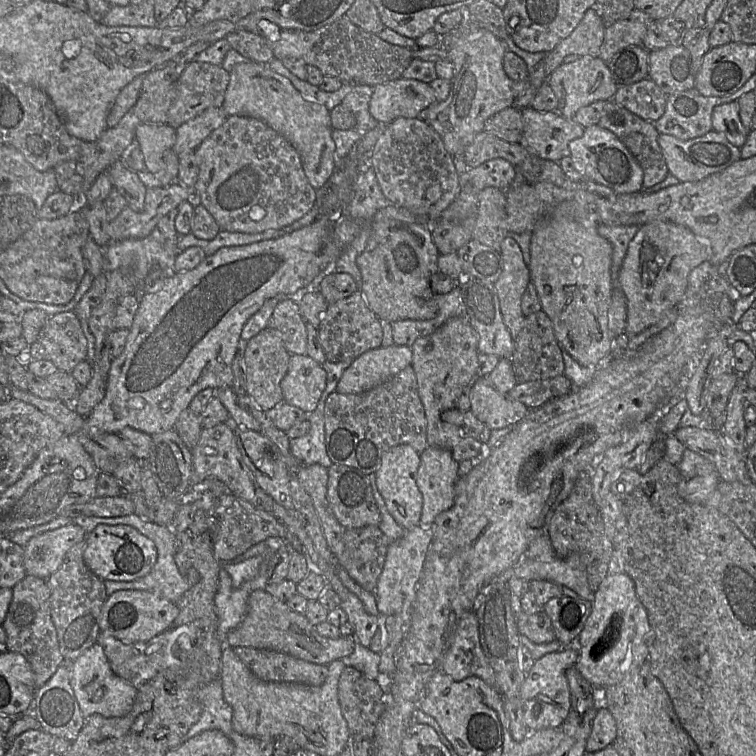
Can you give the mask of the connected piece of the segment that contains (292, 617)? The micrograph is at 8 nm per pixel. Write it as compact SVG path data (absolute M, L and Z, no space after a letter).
M265 589L253 591L248 598L247 613L242 622L225 637L225 645L235 647L253 647L283 652L293 657L328 665L352 654L354 637L340 636L326 638L317 632L307 617L293 611L285 602L278 600Z

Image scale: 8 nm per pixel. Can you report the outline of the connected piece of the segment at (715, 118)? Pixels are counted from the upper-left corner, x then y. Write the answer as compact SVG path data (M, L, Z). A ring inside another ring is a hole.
M737 101L717 105L712 113L712 127L714 131L721 132L734 146L741 148L748 135L739 116Z

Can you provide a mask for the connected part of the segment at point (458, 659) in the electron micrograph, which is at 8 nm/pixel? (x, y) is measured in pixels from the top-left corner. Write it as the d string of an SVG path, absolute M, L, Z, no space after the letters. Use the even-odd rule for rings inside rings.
M473 613L464 614L458 621L441 672L456 681L471 676L478 677L493 689L496 688L495 673L482 655L478 620Z

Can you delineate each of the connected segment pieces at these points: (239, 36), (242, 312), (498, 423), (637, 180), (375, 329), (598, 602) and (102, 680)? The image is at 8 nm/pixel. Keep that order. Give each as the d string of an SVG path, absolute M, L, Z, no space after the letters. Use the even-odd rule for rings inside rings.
M241 30L228 34L225 39L232 49L251 61L270 63L275 59L268 41L261 35Z
M346 214L324 215L313 223L294 230L284 236L257 241L252 244L232 247L222 247L213 255L207 256L197 267L192 270L180 273L171 273L164 278L157 280L151 287L143 287L142 294L139 296L139 306L135 313L129 335L123 352L111 360L110 370L107 375L106 392L103 400L85 417L85 423L91 431L118 434L123 428L130 427L154 435L174 427L182 411L188 409L193 397L202 389L232 386L233 371L232 362L237 353L241 339L242 329L247 320L257 312L264 302L270 298L283 299L292 297L297 299L300 292L312 288L312 283L319 279L323 274L328 274L335 261L342 252L349 246L354 238L359 234L363 227L363 222L355 220Z
M478 375L469 386L470 410L490 429L516 426L531 410L520 401L498 392L486 376Z
M599 125L585 127L581 137L569 143L570 155L576 169L585 177L603 186L611 188L615 193L634 193L644 189L643 171L628 148L608 129Z
M361 291L328 304L317 327L317 335L327 360L354 360L364 352L382 347L383 322L368 307Z
M626 573L608 574L594 592L591 614L577 638L579 657L574 667L585 680L598 689L599 694L602 694L604 688L619 684L629 678L640 666L647 662L649 647L645 637L650 631L651 626L647 611L636 594L635 583L632 578Z
M98 643L70 663L72 665L70 684L84 718L94 714L121 717L130 712L137 697L137 689L112 671L105 652Z

